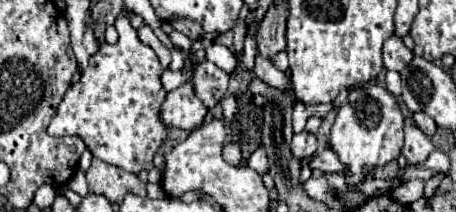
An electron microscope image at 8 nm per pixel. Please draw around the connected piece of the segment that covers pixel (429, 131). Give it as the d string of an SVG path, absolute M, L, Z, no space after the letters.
M412 113L412 121L428 135L428 137L432 137L434 133L436 133L436 123L426 115L426 113Z

